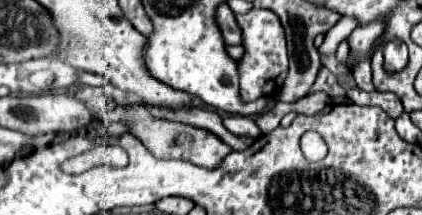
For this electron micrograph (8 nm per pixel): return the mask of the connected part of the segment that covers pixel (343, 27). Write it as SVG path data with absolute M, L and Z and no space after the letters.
M343 16L331 30L327 30L325 38L323 38L323 44L319 46L319 54L321 56L331 56L337 52L337 46L355 30L357 26L357 20L351 18L351 16Z

